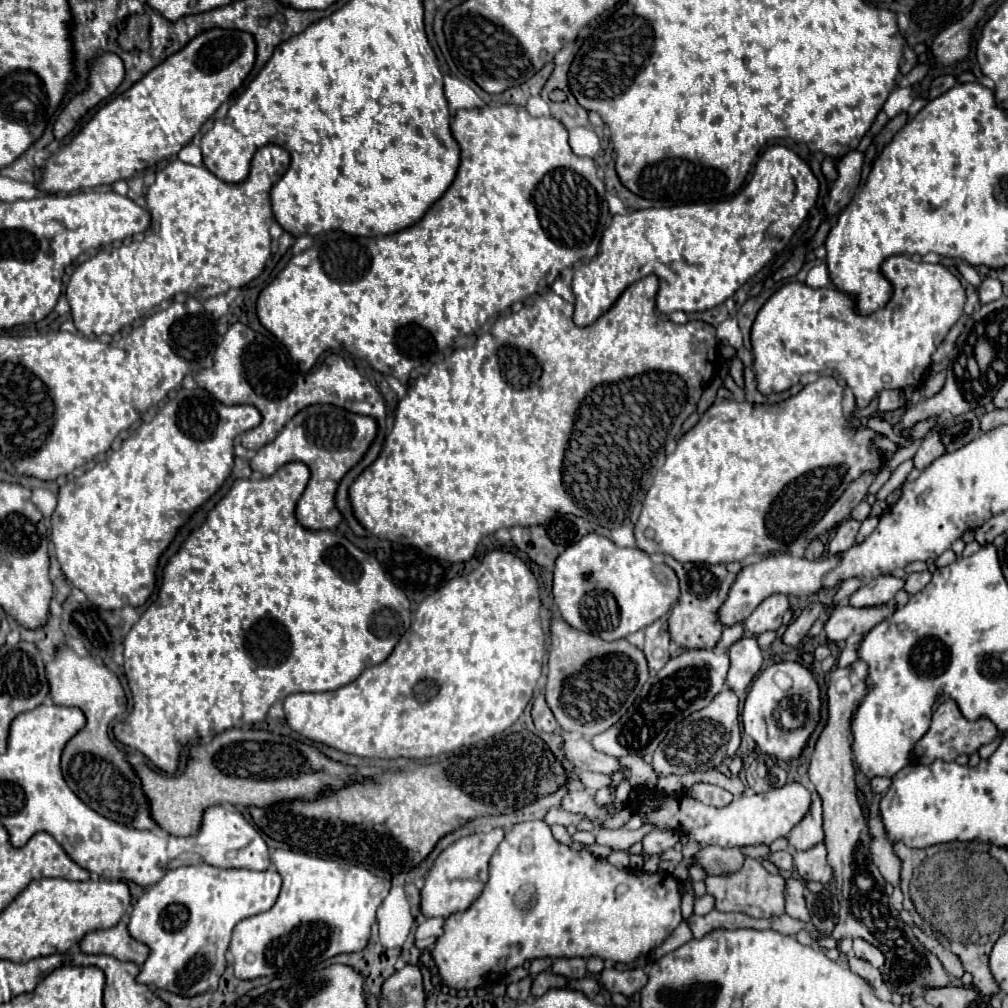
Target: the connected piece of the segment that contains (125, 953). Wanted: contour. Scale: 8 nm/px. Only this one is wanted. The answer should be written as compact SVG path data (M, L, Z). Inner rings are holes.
M119 922L115 928L109 930L97 930L87 934L79 946L85 954L107 954L123 962L135 962L139 966L151 954L147 944L129 936L125 922Z

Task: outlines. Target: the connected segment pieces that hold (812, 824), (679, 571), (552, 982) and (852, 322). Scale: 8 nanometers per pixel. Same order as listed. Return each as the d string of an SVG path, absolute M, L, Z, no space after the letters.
M813 794L813 804L811 804L809 814L787 836L789 846L795 852L801 852L801 850L809 850L815 844L823 842L823 826L821 826L821 822L823 822L821 798L817 794Z
M665 556L665 564L675 570L681 586L681 598L669 614L671 640L687 650L715 650L723 632L719 608L727 600L727 594L735 582L735 574L727 572L723 564L683 564L671 556Z
M541 972L541 974L537 974L535 976L535 980L533 980L533 990L531 990L531 994L535 996L535 998L541 998L547 990L551 990L551 988L569 988L571 984L569 984L569 980L567 978L563 978L563 976L557 976L557 974L551 974L551 972Z
M897 254L883 262L885 278L895 278L895 294L889 304L869 316L861 316L853 310L853 296L837 288L809 288L801 282L785 284L777 290L765 306L759 310L753 332L753 368L757 374L757 388L763 394L785 392L799 382L807 372L819 372L825 368L837 370L847 386L855 390L857 406L863 408L883 388L905 388L923 384L923 378L931 364L931 354L943 342L951 326L959 320L965 306L965 290L957 276L953 276L943 264L915 262L911 256Z

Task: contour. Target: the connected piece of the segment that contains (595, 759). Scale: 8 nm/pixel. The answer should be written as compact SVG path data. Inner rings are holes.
M569 738L563 744L567 758L579 768L579 770L589 770L589 772L601 772L601 774L615 774L625 770L617 758L607 756L603 752L597 752L585 738Z

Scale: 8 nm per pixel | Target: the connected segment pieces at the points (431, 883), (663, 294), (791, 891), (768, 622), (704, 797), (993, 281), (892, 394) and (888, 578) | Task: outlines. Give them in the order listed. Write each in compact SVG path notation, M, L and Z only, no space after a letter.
M495 828L489 832L475 832L451 844L441 856L435 860L431 872L425 878L425 886L421 888L421 912L425 916L441 916L449 918L455 912L467 910L483 892L487 880L487 864L503 840L503 830Z
M769 146L763 156L755 164L751 180L739 190L733 198L725 202L711 204L687 204L687 206L671 206L635 210L623 216L613 216L611 226L603 232L599 254L575 270L573 276L573 294L575 294L575 324L589 326L601 314L605 314L611 304L619 298L619 294L639 276L655 274L659 278L659 296L656 295L656 309L663 314L671 314L675 310L697 312L707 310L729 296L735 294L739 286L743 286L753 274L757 274L775 254L777 240L789 240L805 221L809 210L821 207L826 200L828 183L822 174L821 163L814 159L812 168L793 150L785 146Z
M785 880L785 914L801 922L811 920L803 898L803 884L799 880Z
M773 594L765 598L745 620L745 628L753 634L759 636L767 630L777 630L781 626L783 614L789 610L789 598L785 594Z
M703 782L701 784L693 784L687 790L687 794L691 798L695 798L695 800L707 804L707 806L715 806L715 808L723 808L723 806L733 802L733 794L731 792L727 792L727 790L719 788L719 786L713 786L713 784L703 784Z
M985 278L979 286L979 298L983 304L997 300L1001 294L1003 294L1003 286L997 278Z
M883 390L878 397L878 411L888 413L906 406L903 390Z
M883 574L875 580L871 580L867 586L861 586L851 598L849 604L855 608L863 606L873 606L873 604L885 604L893 600L893 596L905 586L905 578L893 576L893 574Z

